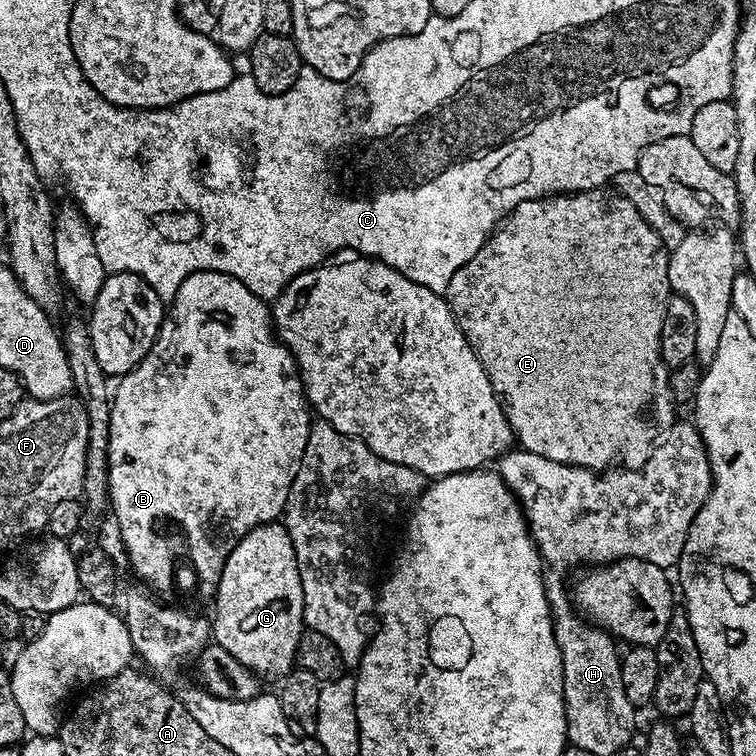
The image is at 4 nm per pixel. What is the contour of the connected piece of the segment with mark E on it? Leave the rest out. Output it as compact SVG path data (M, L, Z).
M604 190L570 192L522 202L500 221L482 250L478 250L478 254L474 254L474 258L470 258L470 262L466 262L466 266L462 266L454 278L450 278L446 293L448 308L456 324L465 338L472 341L472 348L503 403L515 443L525 452L542 454L542 458L593 470L608 470L613 466L621 469L642 467L678 420L678 405L672 399L668 381L670 369L660 357L662 318L670 303L668 252L660 235L645 222L642 214L638 214L625 196L607 196L606 193Z

